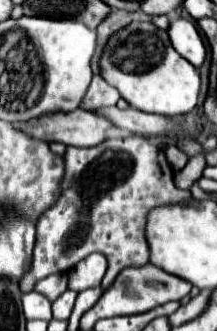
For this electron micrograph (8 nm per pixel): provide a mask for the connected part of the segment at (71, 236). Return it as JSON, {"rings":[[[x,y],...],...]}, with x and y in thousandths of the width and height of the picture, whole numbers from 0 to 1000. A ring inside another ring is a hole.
{"rings":[[[668,414],[484,420],[438,444],[309,444],[300,535],[281,547],[272,601],[171,662],[171,722],[152,752],[152,801],[97,837],[106,885],[152,879],[161,855],[244,831],[318,825],[373,782],[419,764],[475,764],[502,789],[465,867],[502,873],[539,825],[576,807],[650,807],[687,795],[687,740],[668,728],[677,637],[724,619],[834,613],[880,589],[816,571],[797,511],[751,456]]]}

